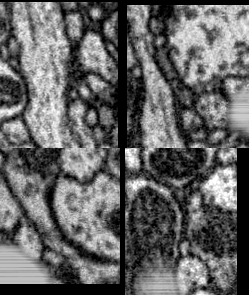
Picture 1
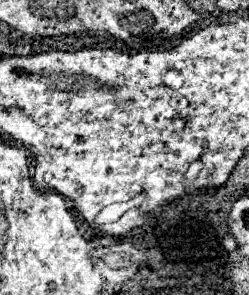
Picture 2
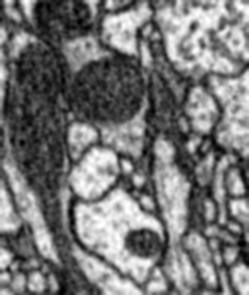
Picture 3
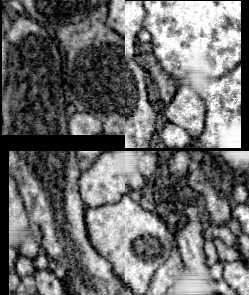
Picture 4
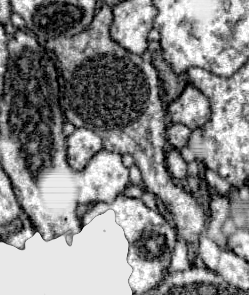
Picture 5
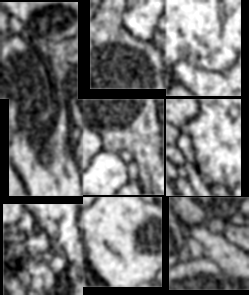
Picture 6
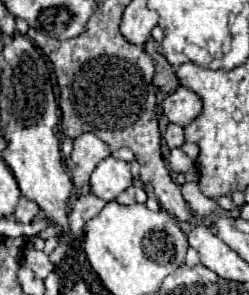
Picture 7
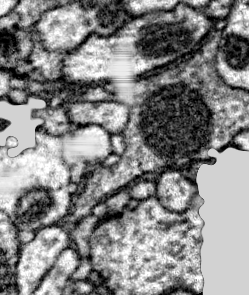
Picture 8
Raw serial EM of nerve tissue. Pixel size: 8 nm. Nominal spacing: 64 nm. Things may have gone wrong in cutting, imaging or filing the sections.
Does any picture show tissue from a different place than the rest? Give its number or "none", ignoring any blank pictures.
2

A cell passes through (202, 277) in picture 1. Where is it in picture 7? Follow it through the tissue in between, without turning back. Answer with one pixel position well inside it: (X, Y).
(89, 150)

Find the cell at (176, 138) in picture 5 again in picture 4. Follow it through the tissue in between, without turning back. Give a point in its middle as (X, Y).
(174, 137)

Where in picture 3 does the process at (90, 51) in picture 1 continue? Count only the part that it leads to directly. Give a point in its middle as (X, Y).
(242, 210)

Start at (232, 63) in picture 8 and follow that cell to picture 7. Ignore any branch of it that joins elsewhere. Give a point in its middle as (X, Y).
(56, 0)

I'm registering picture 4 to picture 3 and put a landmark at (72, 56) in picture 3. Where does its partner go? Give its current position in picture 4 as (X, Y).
(73, 43)

